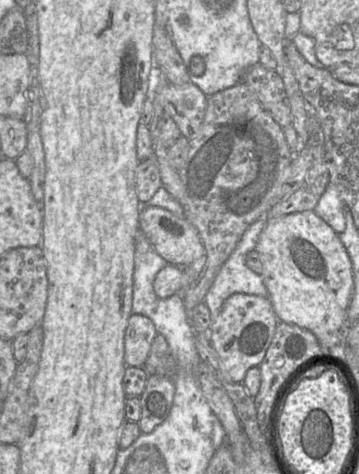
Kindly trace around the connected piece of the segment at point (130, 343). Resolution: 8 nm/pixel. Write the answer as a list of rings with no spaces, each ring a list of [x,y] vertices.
[[[133,313],[130,315],[124,337],[126,366],[143,367],[156,335],[155,326],[148,317]]]

